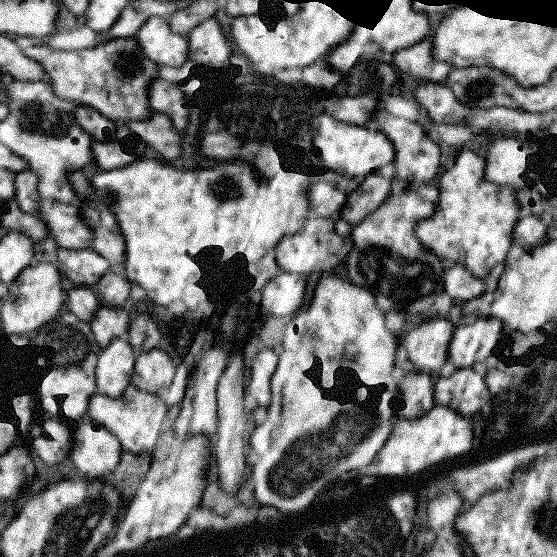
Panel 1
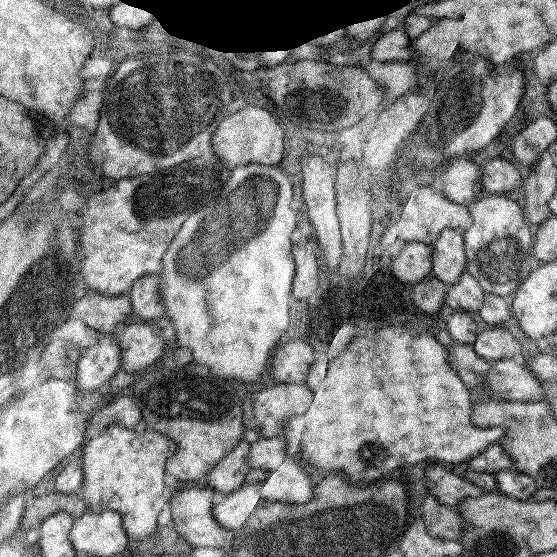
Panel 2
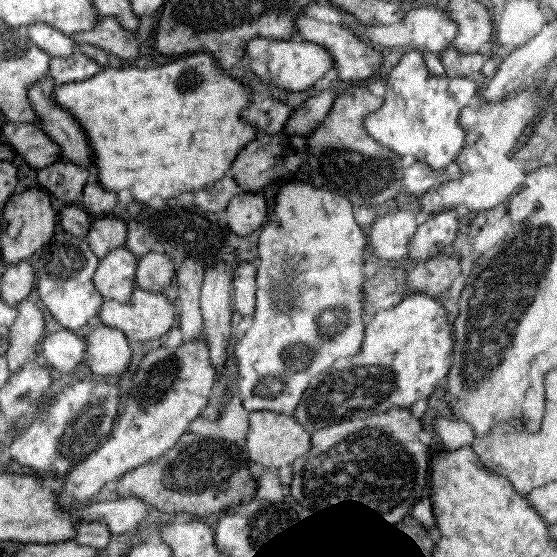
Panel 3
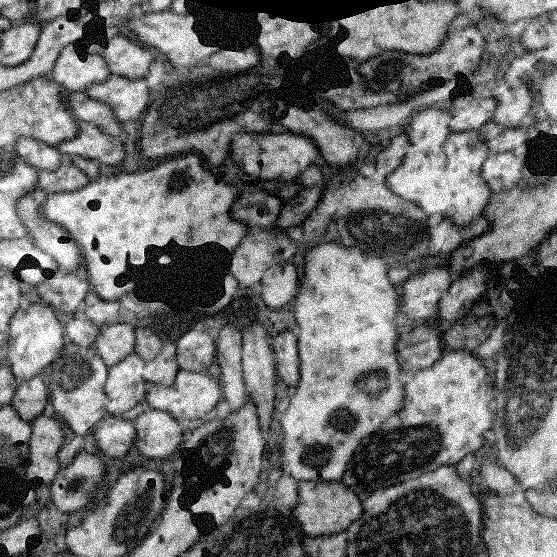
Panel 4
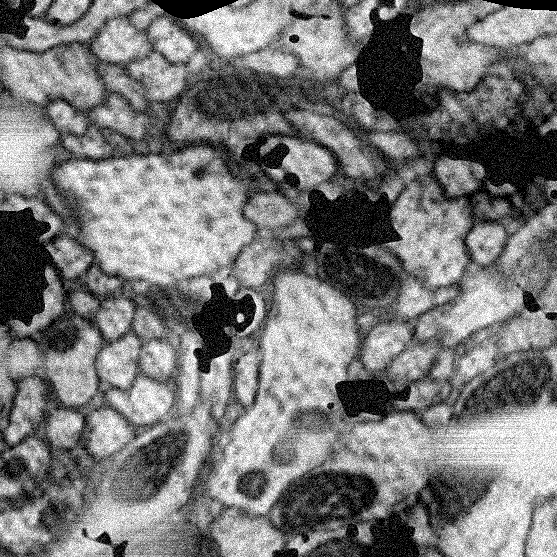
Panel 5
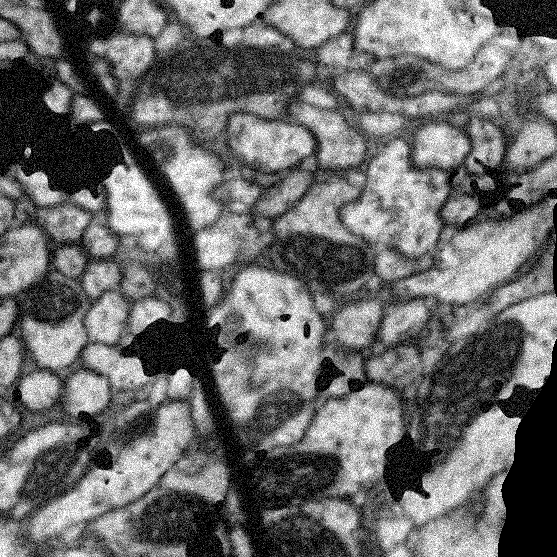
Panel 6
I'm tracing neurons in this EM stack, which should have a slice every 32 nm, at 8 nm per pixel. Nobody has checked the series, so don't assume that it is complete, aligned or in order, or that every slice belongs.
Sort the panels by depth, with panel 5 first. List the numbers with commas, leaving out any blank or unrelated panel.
5, 4, 3, 6, 1, 2

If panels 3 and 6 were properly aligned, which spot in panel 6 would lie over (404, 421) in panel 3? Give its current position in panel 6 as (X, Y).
(337, 513)

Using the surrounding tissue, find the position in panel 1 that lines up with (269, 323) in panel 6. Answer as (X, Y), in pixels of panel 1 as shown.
(343, 335)

